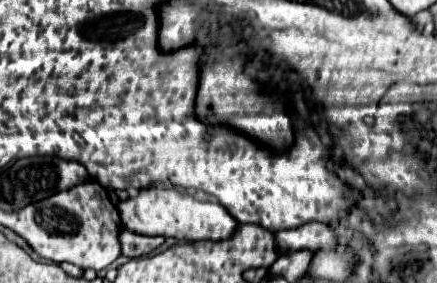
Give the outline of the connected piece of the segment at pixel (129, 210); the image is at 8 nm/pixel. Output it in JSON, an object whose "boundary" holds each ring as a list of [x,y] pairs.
{"boundary":[[[156,186],[140,189],[136,197],[118,203],[122,225],[140,235],[162,235],[180,241],[224,241],[230,239],[238,227],[238,221],[202,190],[181,193],[174,186]]]}

